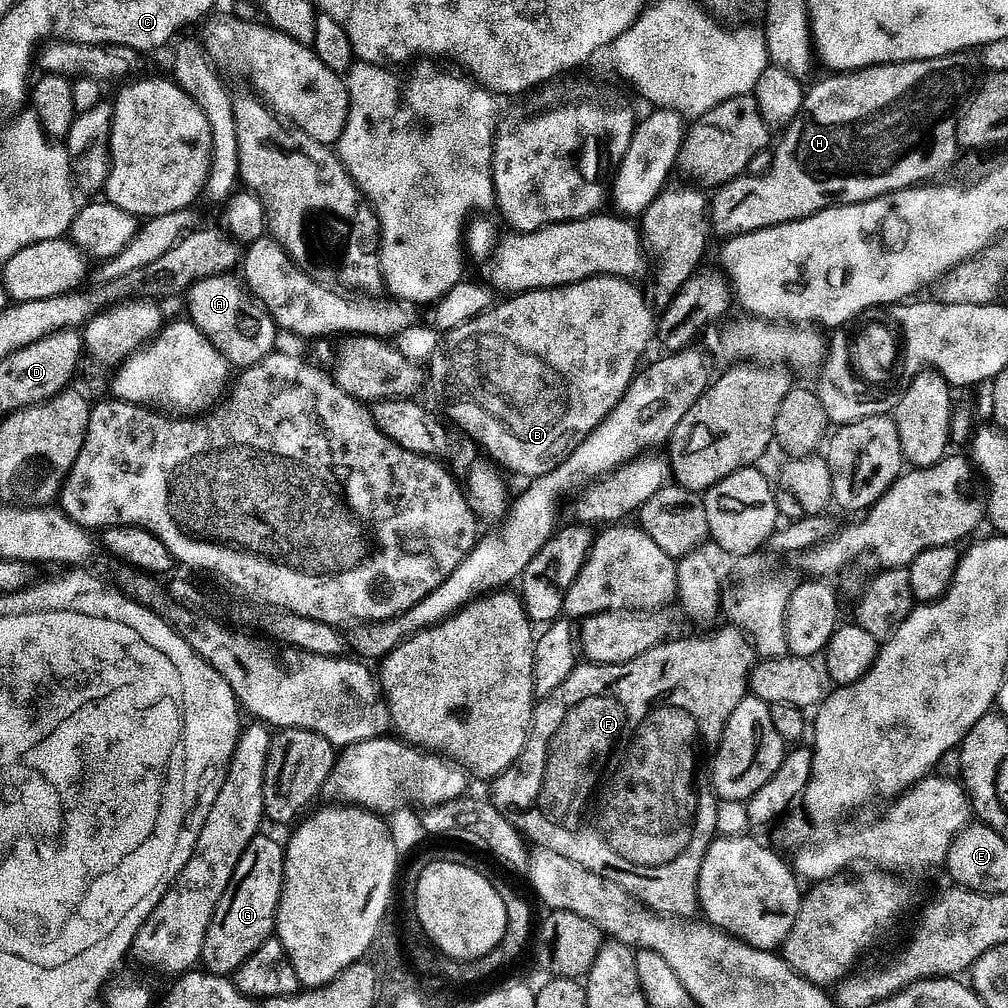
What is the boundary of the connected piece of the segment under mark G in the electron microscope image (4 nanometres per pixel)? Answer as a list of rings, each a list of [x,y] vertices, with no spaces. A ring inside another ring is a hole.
[[[261,834],[255,836],[234,870],[234,878],[218,902],[216,912],[206,934],[202,964],[213,976],[231,977],[262,946],[273,939],[276,931],[276,915],[280,899],[284,893],[284,857],[286,848],[272,836]]]

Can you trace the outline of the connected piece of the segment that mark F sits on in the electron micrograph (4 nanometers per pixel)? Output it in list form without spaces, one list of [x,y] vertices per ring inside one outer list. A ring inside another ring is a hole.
[[[727,626],[721,632],[716,632],[713,636],[692,636],[689,640],[680,640],[681,638],[673,638],[666,644],[659,644],[654,650],[650,650],[646,654],[642,654],[638,658],[634,658],[625,664],[594,664],[591,662],[581,663],[570,674],[570,678],[566,678],[566,682],[562,682],[562,686],[558,686],[558,690],[554,690],[554,694],[543,697],[537,703],[536,715],[532,726],[532,737],[528,739],[528,748],[522,754],[522,758],[518,761],[509,772],[504,772],[501,776],[497,776],[494,781],[496,787],[496,796],[494,795],[494,803],[501,812],[507,814],[512,823],[520,830],[521,833],[529,841],[533,840],[533,845],[539,848],[548,848],[554,854],[562,854],[562,858],[570,858],[570,862],[578,862],[578,866],[582,866],[586,870],[590,870],[594,874],[598,874],[602,878],[606,878],[610,882],[614,882],[618,886],[622,886],[622,890],[626,890],[636,900],[641,900],[651,912],[658,913],[659,916],[665,917],[673,922],[688,922],[693,919],[692,916],[697,915],[700,908],[700,871],[702,870],[702,862],[706,858],[708,848],[712,845],[712,841],[717,839],[718,831],[716,827],[720,824],[720,807],[721,801],[715,792],[709,790],[710,784],[707,779],[700,780],[700,775],[705,775],[706,770],[711,769],[713,754],[718,750],[718,746],[722,742],[722,734],[726,730],[726,722],[730,722],[730,714],[734,714],[734,710],[738,710],[738,702],[742,702],[744,697],[749,695],[749,684],[752,678],[752,672],[758,663],[756,654],[756,646],[750,639],[750,636],[743,628],[737,626]]]

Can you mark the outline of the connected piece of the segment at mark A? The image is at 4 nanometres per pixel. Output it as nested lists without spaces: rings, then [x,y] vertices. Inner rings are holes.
[[[225,274],[196,281],[186,293],[187,315],[191,324],[227,357],[229,363],[237,363],[238,368],[243,370],[253,368],[277,351],[278,325],[271,312],[236,278]]]

